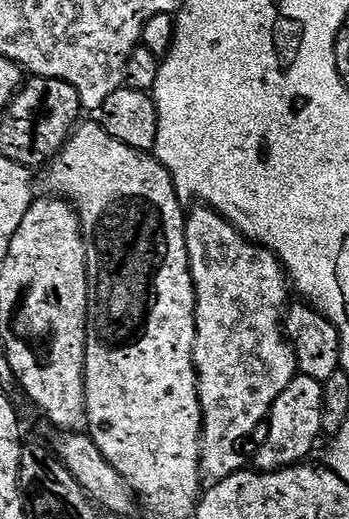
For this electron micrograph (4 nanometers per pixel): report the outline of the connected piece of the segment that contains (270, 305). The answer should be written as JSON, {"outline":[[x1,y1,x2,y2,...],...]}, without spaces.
{"outline":[[198,206,198,209,193,213,192,211,188,216,188,235,194,239,194,244,198,247,201,254,200,263,195,263,194,277,196,286,196,318,195,326,198,329,197,343,200,345,200,353,197,355,196,363,201,372,200,376,200,399,202,406,202,448,201,448,201,464,202,471,207,479,217,482,219,480,226,480,235,473,243,471,246,464,242,456,240,446,244,440,248,439,258,428,267,421,272,406,276,402,278,395,285,390,289,383,295,378,298,372,298,361,294,358,294,349,291,341,286,336,290,336,294,330,294,314,295,307,288,302,290,296,289,292,294,288,293,283,288,282,290,279,287,269,282,265,282,261,278,257,278,248,274,245,266,244,265,240,259,239,235,229,234,225,223,220,217,212,205,207]]}

